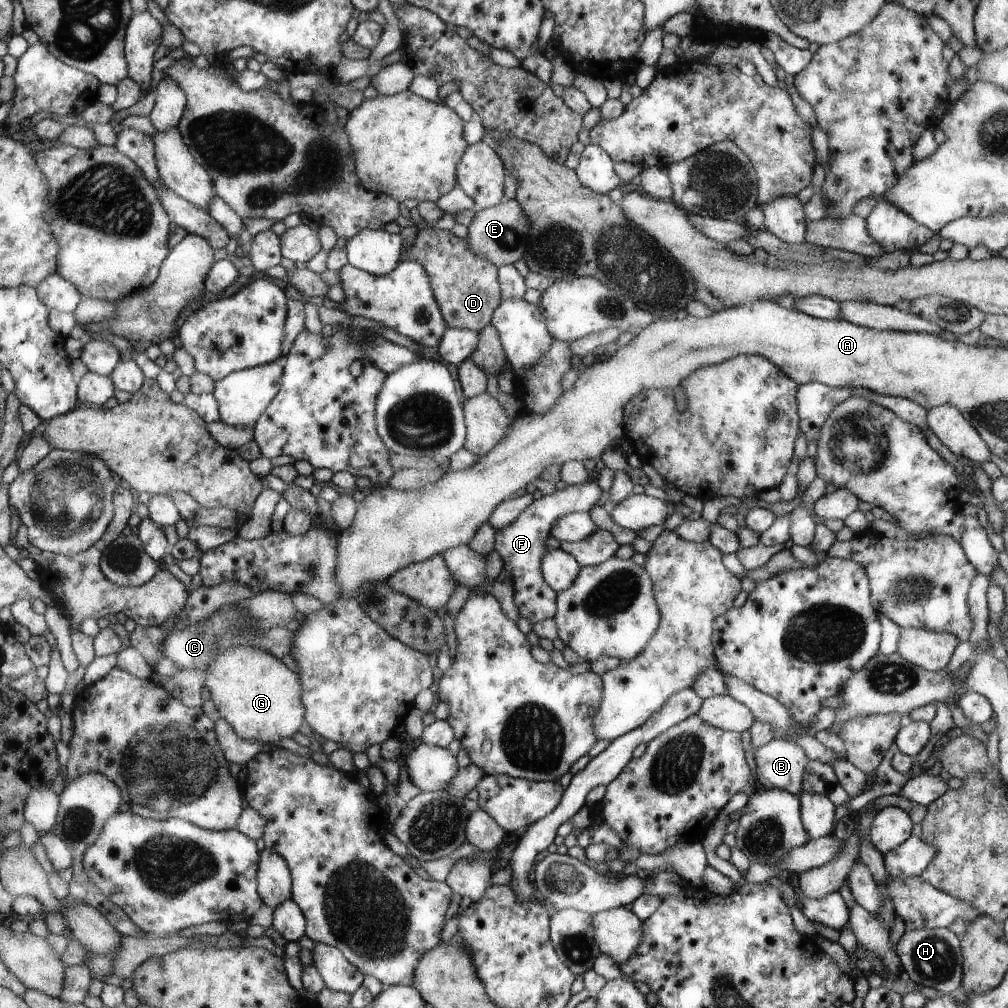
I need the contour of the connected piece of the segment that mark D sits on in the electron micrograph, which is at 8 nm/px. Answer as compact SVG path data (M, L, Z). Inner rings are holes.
M431 225L427 230L410 231L414 238L408 250L408 259L420 261L431 279L435 299L439 303L448 326L465 328L479 333L485 326L491 324L496 308L502 299L499 284L498 266L482 257L477 257L472 251L470 242L456 237L452 232Z

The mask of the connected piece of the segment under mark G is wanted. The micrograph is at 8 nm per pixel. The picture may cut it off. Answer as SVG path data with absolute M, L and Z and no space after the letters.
M238 645L223 650L204 675L210 700L240 738L273 745L277 739L292 738L304 722L298 676L264 649Z

